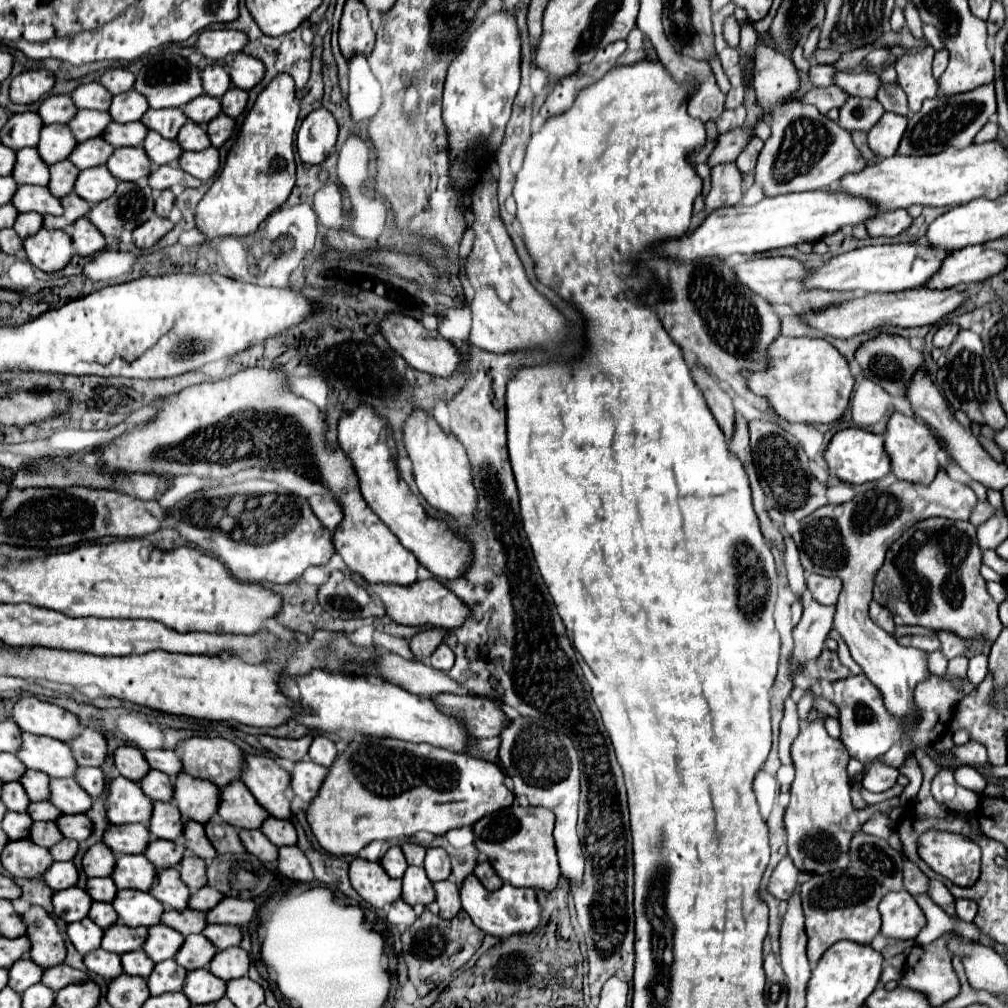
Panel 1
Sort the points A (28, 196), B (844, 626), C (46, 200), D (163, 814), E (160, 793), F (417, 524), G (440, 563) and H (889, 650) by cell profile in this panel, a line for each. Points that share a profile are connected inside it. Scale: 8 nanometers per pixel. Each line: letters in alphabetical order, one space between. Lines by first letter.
A C
B H
D
E
F G

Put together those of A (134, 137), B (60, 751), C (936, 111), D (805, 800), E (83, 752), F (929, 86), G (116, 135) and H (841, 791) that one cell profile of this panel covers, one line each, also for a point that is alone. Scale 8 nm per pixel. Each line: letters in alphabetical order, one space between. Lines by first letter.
A G
B
C
D H
E
F

